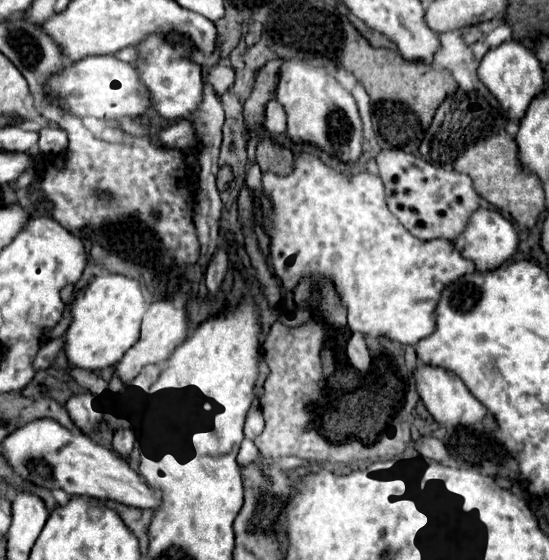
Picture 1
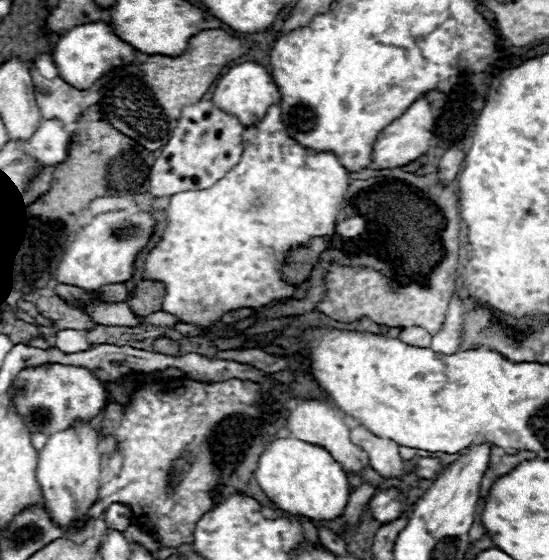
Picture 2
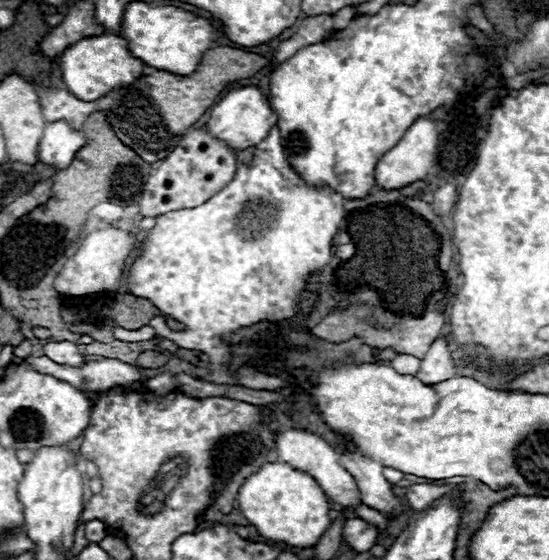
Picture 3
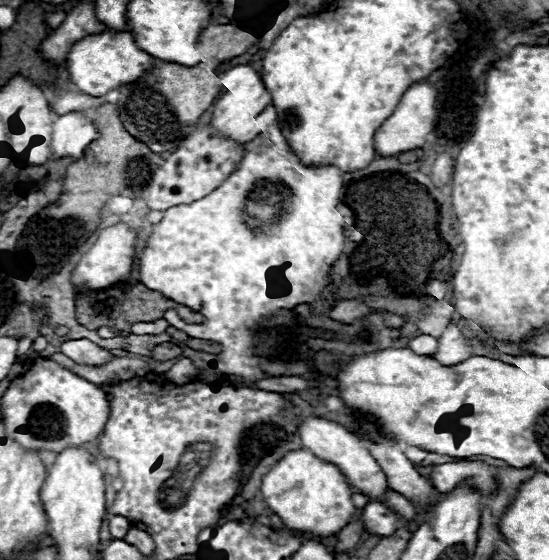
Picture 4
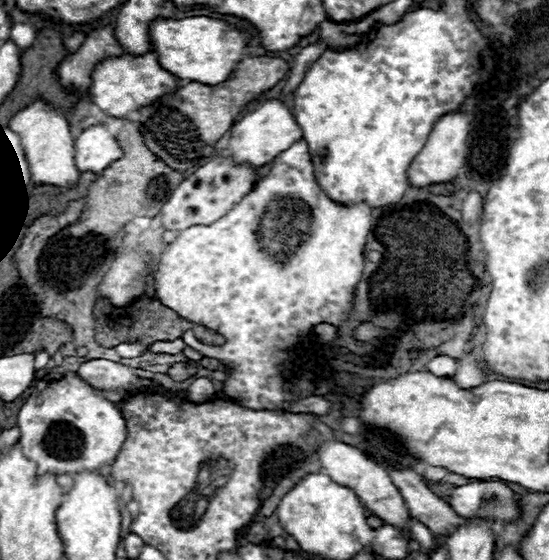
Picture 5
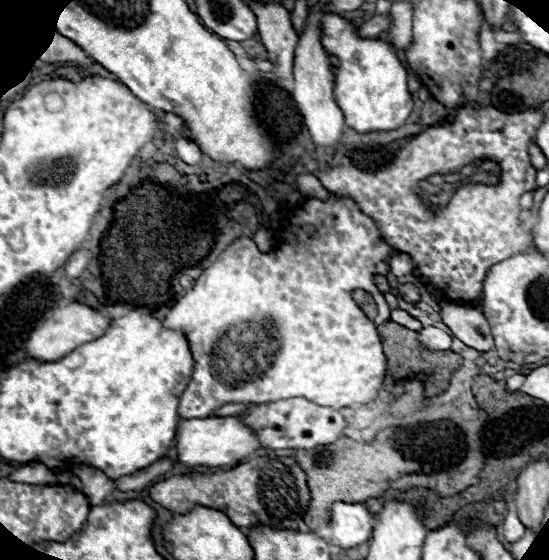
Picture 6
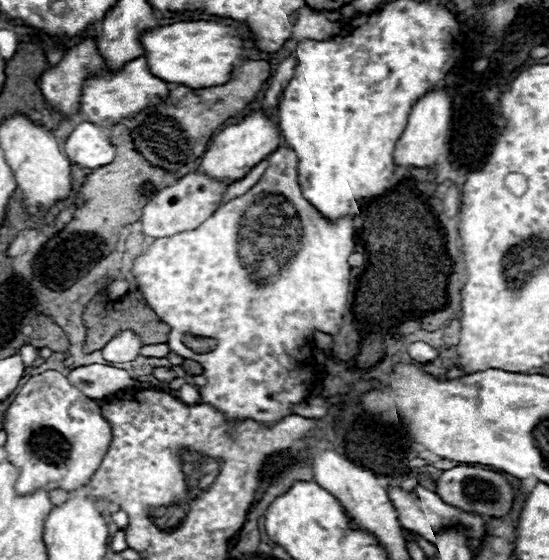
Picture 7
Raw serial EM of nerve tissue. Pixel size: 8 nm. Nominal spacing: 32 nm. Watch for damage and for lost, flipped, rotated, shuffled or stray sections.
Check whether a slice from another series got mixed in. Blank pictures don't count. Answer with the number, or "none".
none

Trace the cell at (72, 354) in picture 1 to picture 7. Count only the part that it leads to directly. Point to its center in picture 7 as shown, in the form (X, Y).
(309, 523)

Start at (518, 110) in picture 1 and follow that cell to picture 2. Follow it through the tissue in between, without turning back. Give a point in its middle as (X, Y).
(83, 54)

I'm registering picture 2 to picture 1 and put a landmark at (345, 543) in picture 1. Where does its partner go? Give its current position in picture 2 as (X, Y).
(540, 252)

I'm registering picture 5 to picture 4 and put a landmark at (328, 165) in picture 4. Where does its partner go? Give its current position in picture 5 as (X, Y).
(359, 198)

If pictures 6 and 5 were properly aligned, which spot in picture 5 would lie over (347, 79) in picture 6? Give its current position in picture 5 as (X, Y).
(349, 514)

